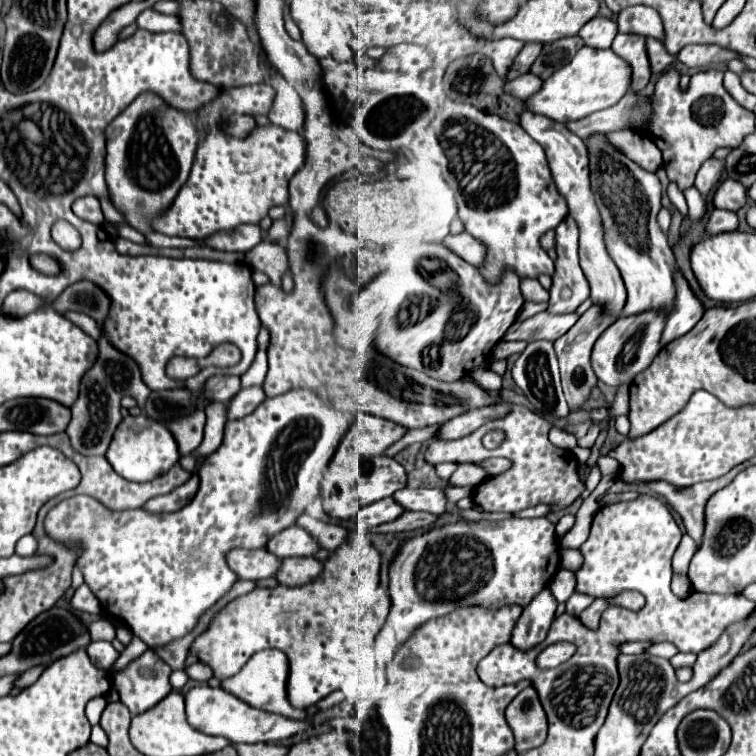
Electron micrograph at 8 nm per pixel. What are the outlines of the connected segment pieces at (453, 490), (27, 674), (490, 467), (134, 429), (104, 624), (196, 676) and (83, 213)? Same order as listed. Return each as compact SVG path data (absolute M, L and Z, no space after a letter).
M450 487L450 489L446 489L446 495L448 495L448 501L452 505L456 505L456 501L472 495L472 491L474 491L474 487Z
M36 665L36 667L32 667L32 669L28 669L28 671L24 671L22 675L20 675L20 679L16 681L16 687L28 687L28 685L32 685L38 677L40 677L40 673L46 669L46 665Z
M486 459L486 461L478 463L478 465L482 465L482 467L488 471L488 475L490 475L490 477L500 475L500 473L504 473L504 471L508 471L508 469L510 469L508 459Z
M128 415L118 425L118 431L114 433L112 445L106 453L106 459L110 461L114 471L118 475L122 475L124 479L136 481L136 483L146 483L146 481L152 481L164 473L168 473L180 461L180 453L178 453L176 439L164 425L152 421L144 415L138 415L138 417Z
M100 619L90 623L88 626L88 632L92 641L105 640L112 641L116 636L116 628L111 622Z
M200 661L190 665L190 667L186 667L186 673L194 681L208 681L208 679L212 679L212 669L206 663L200 663Z
M86 195L86 197L76 199L74 205L72 205L72 211L80 219L86 219L90 223L96 223L96 225L102 225L104 223L104 215L102 215L100 203L98 203L98 199L94 195Z

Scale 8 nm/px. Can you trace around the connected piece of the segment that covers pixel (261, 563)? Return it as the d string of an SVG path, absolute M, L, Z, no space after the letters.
M234 549L228 553L228 565L234 569L234 573L240 579L250 579L250 581L260 581L268 577L276 577L280 569L280 557L274 553L268 553L266 549Z

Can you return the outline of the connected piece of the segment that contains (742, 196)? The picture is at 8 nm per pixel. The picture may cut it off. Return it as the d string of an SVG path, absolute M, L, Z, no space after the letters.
M726 179L714 195L714 205L728 211L738 211L746 201L748 201L748 189L744 189L740 181L732 179Z

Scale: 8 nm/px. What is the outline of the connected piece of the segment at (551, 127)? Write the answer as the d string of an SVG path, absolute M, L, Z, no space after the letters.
M526 107L520 113L520 125L528 135L534 137L536 143L540 143L546 151L548 167L552 171L552 179L556 183L558 193L566 199L568 215L576 219L580 229L580 267L590 283L590 299L594 305L602 309L602 313L608 317L620 317L624 303L626 303L626 289L624 281L620 277L620 271L616 269L614 261L608 257L604 249L602 229L600 229L600 215L596 209L596 203L592 201L592 191L588 185L588 151L580 137L576 137L564 123L552 121L544 115L538 115L534 111L528 111Z

